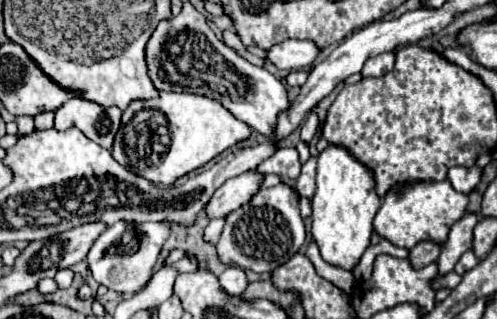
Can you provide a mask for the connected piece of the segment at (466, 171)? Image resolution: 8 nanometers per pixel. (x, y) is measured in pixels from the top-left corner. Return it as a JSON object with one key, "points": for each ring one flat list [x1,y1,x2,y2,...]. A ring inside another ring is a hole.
{"points":[[471,166,471,168,451,168,447,180,451,182,451,186,457,192,469,194,477,186,477,182,481,180,481,168,479,166]]}

